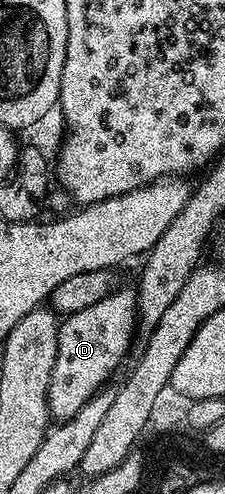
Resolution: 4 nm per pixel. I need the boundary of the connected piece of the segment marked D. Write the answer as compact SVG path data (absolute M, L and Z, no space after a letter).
M114 289L99 304L68 315L58 325L59 348L55 352L55 368L51 368L51 384L47 388L49 416L53 420L73 418L84 406L92 403L93 395L121 366L133 346L137 328L137 296L132 289Z

